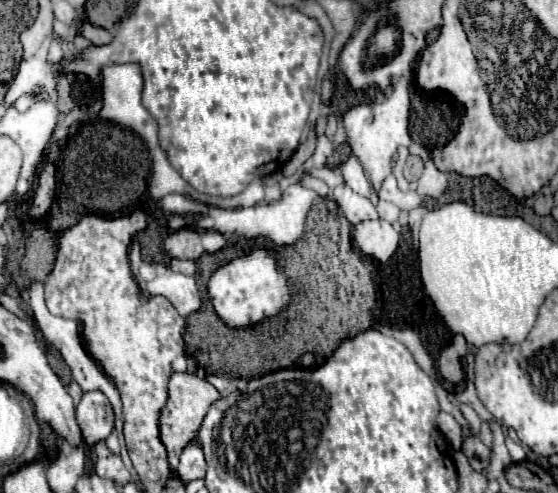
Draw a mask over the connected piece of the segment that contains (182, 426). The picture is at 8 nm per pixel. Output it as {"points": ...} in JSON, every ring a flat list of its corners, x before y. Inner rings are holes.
{"points":[[172,374,170,376,170,386,168,386,168,400,166,400,166,406,160,410,160,440,168,452,168,462,170,462,170,468,178,468,178,456,180,452,184,450,184,446,198,434,200,426,202,426,202,420,208,412,208,408,220,398,218,390,194,376,194,374]]}

